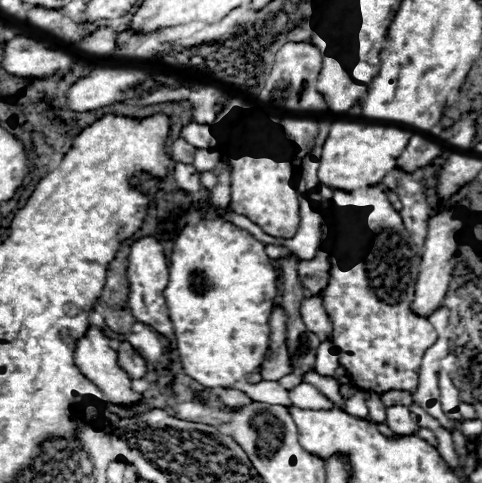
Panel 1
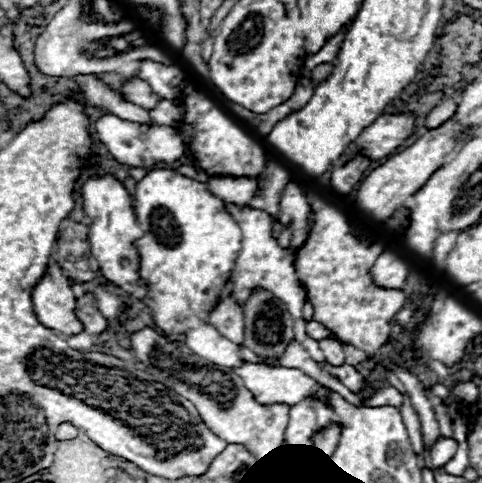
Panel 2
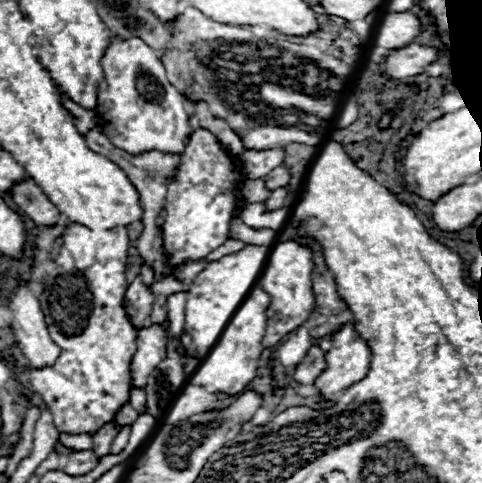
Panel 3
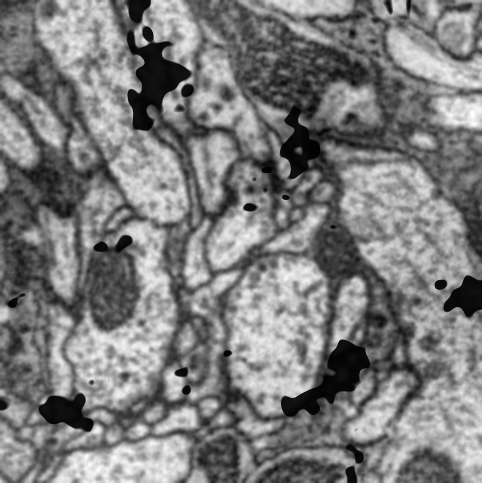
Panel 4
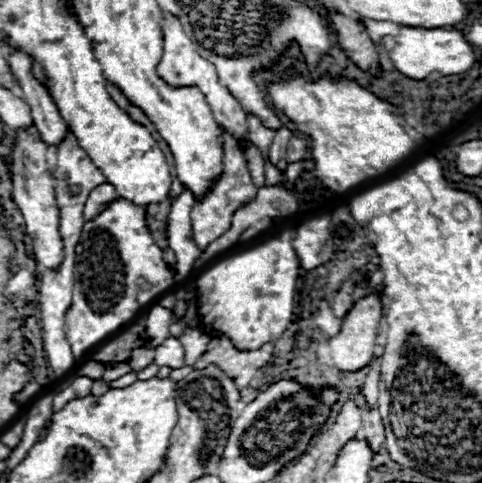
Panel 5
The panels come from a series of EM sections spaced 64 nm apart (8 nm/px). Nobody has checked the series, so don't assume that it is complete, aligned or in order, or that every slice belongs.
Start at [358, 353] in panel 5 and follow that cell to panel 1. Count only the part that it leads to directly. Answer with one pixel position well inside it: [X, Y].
[94, 356]

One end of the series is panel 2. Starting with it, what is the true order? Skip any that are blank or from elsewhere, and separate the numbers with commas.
2, 3, 1, 4, 5

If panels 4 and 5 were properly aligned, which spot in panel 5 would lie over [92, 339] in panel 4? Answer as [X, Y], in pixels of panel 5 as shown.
[90, 321]

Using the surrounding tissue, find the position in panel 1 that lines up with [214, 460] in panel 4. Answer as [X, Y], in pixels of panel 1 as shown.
[279, 435]

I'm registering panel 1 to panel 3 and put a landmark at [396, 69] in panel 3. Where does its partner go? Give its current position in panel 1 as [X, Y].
[20, 60]

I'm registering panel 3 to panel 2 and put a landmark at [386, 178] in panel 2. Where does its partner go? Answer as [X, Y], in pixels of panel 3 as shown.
[4, 217]

